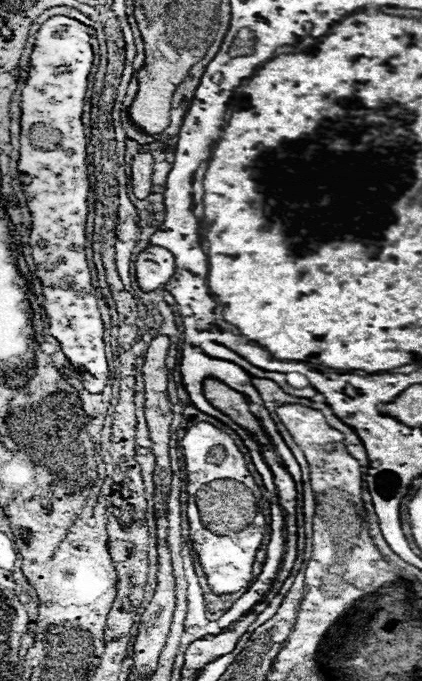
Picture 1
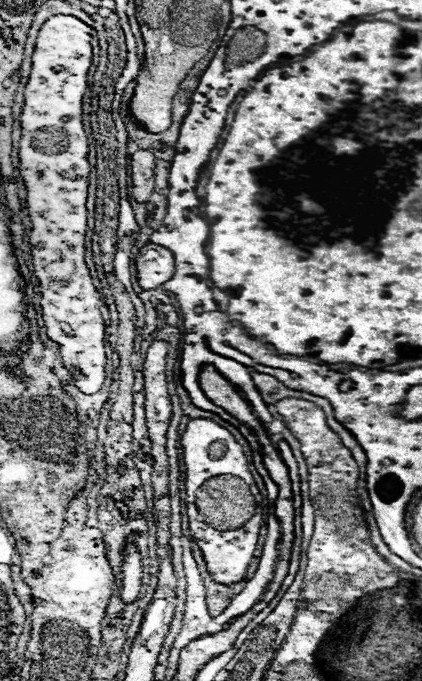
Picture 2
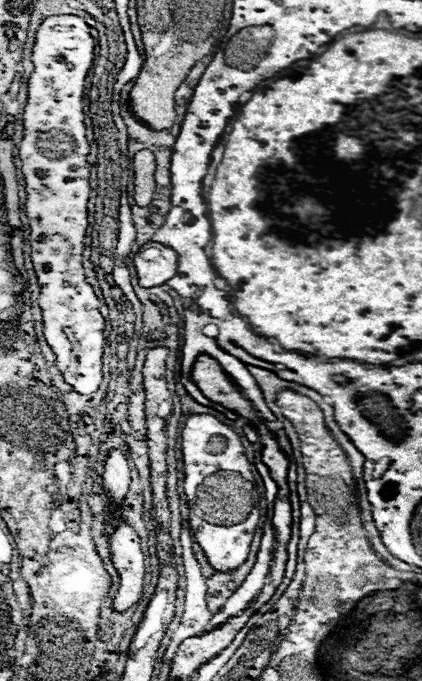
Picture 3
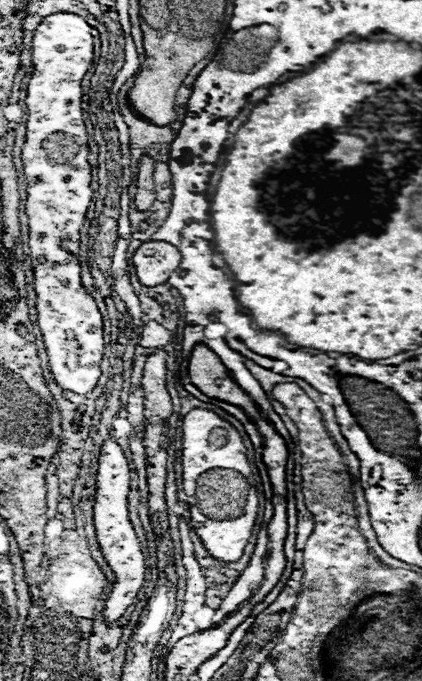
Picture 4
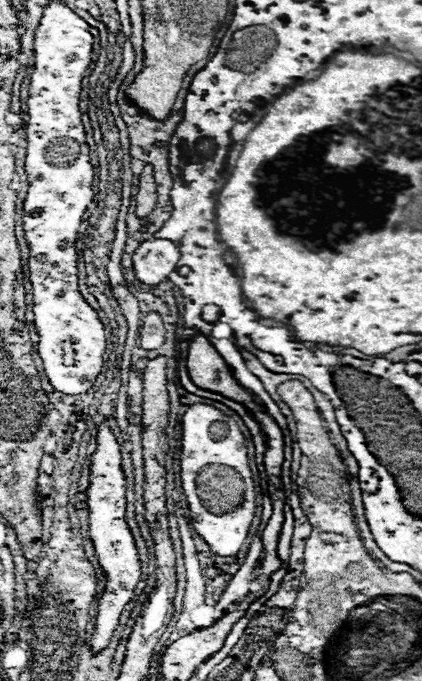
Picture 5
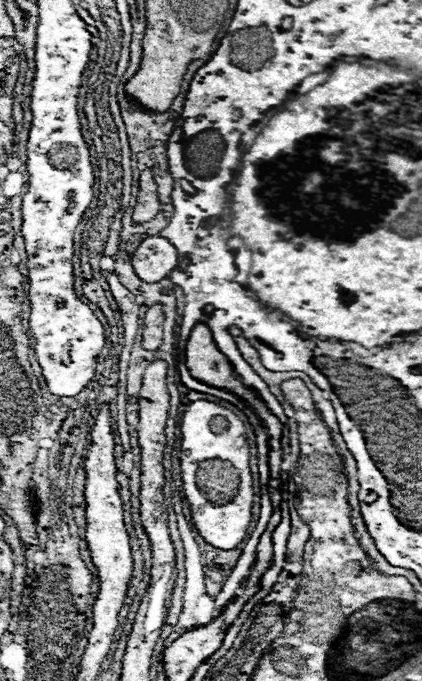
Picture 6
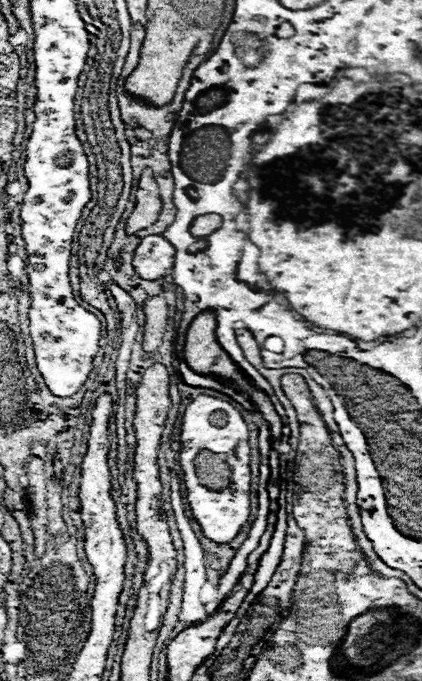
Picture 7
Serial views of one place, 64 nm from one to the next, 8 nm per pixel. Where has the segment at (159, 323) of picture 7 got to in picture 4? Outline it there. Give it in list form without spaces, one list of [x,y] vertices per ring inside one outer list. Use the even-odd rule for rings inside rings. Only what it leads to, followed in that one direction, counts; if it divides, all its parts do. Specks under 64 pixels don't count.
[[[148,322],[140,334],[140,344],[144,348],[158,348],[158,346],[168,344],[170,340],[172,340],[172,332],[168,332],[164,326],[156,322]]]

